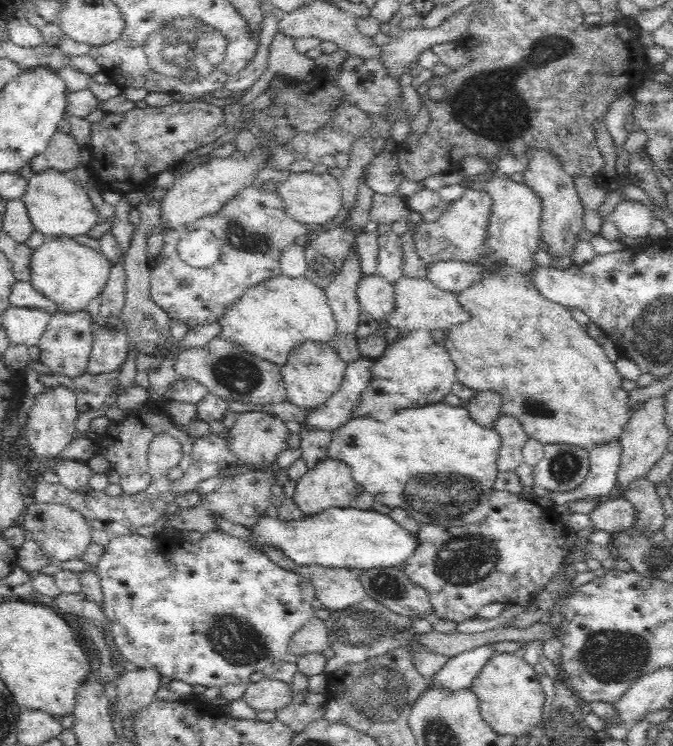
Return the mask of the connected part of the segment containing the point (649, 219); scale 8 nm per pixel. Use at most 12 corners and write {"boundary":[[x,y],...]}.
{"boundary":[[627,199],[610,221],[629,240],[648,237],[654,212]]}

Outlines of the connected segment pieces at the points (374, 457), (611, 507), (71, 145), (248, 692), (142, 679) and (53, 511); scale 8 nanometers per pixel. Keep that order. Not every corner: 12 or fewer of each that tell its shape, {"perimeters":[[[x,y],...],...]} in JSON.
{"perimeters":[[[462,404],[351,419],[327,459],[420,524],[480,523],[500,434]],[[624,496],[599,503],[589,515],[609,534],[629,530],[638,516]],[[58,131],[48,148],[30,160],[36,173],[56,169],[72,174],[82,147]],[[250,682],[243,699],[254,710],[277,711],[292,702],[292,683]],[[154,668],[122,673],[109,714],[124,720],[163,686]],[[29,501],[21,527],[53,563],[82,559],[83,514]]]}

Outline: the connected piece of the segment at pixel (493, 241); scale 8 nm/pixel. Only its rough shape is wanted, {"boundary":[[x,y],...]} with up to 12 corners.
{"boundary":[[495,173],[456,380],[591,450],[633,414],[606,351],[529,277],[542,199]]}

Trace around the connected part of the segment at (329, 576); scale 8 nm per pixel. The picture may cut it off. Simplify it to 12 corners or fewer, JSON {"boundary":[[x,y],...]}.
{"boundary":[[276,547],[262,551],[304,575],[323,608],[342,610],[369,597],[350,568],[301,567]]}

